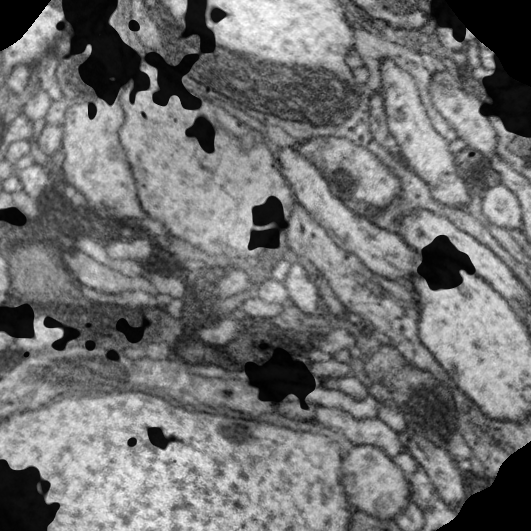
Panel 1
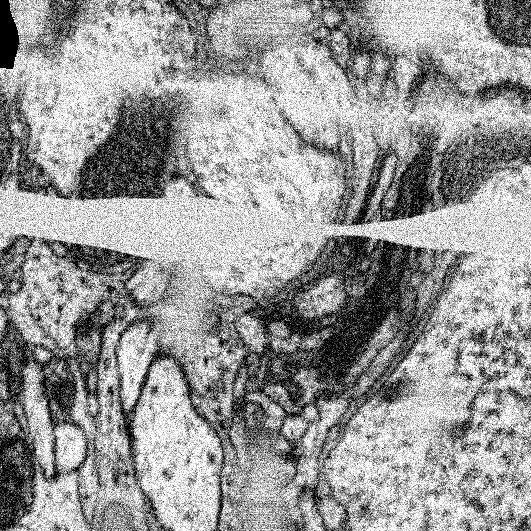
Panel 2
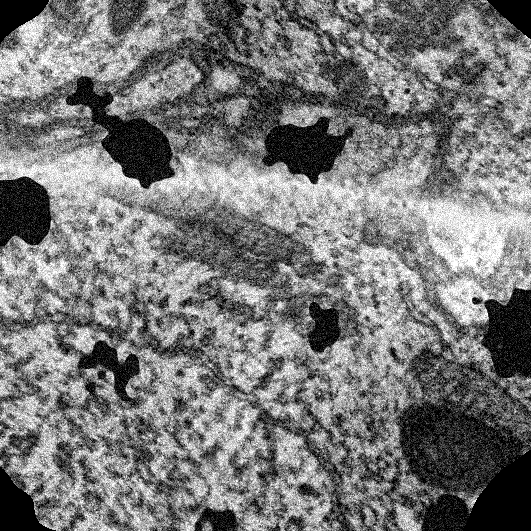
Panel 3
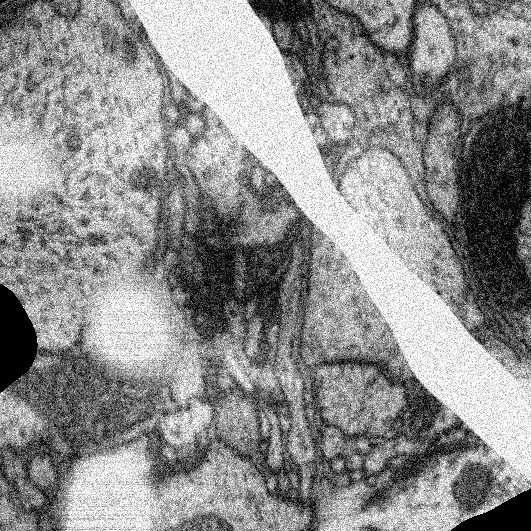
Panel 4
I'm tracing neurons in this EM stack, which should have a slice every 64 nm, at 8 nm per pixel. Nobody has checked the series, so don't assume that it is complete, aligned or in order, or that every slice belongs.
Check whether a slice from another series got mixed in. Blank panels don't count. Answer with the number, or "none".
3

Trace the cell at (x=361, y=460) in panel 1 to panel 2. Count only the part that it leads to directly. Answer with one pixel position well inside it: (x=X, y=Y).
(x=333, y=514)

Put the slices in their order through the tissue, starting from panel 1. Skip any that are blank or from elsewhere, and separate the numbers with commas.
1, 2, 4

